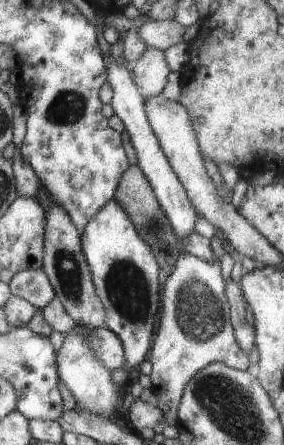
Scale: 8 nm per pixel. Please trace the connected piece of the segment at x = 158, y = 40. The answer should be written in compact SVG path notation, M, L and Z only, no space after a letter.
M176 19L173 20L149 20L138 30L141 39L145 40L148 47L169 49L171 45L183 41L185 26Z

